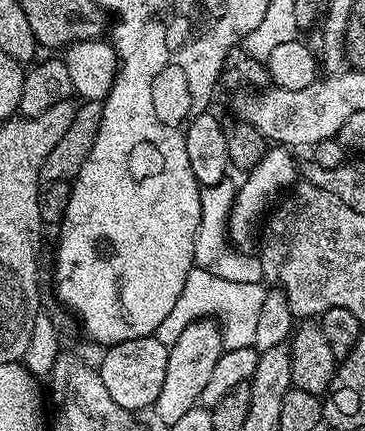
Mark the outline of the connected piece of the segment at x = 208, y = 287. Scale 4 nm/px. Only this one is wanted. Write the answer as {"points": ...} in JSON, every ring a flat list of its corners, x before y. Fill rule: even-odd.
{"points":[[195,266,184,280,184,287,180,290,180,296,176,305,172,306,171,313,158,325,155,336,158,341,170,347,193,321,213,318,219,322,224,350,252,346,257,320,260,318,264,298,268,295,265,288,263,283,232,282,231,279,220,278,219,275]]}

